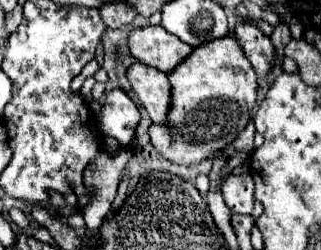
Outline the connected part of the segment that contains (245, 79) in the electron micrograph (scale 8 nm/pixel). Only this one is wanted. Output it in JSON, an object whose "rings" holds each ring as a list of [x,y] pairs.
{"rings":[[[222,37],[204,43],[202,47],[196,47],[174,71],[168,73],[168,81],[172,85],[172,109],[168,111],[168,123],[152,123],[148,129],[150,145],[170,163],[176,165],[194,165],[208,157],[212,157],[218,149],[222,151],[232,143],[232,137],[236,139],[240,131],[250,121],[250,111],[256,103],[256,73],[248,59],[244,57],[238,41],[234,37]]]}

